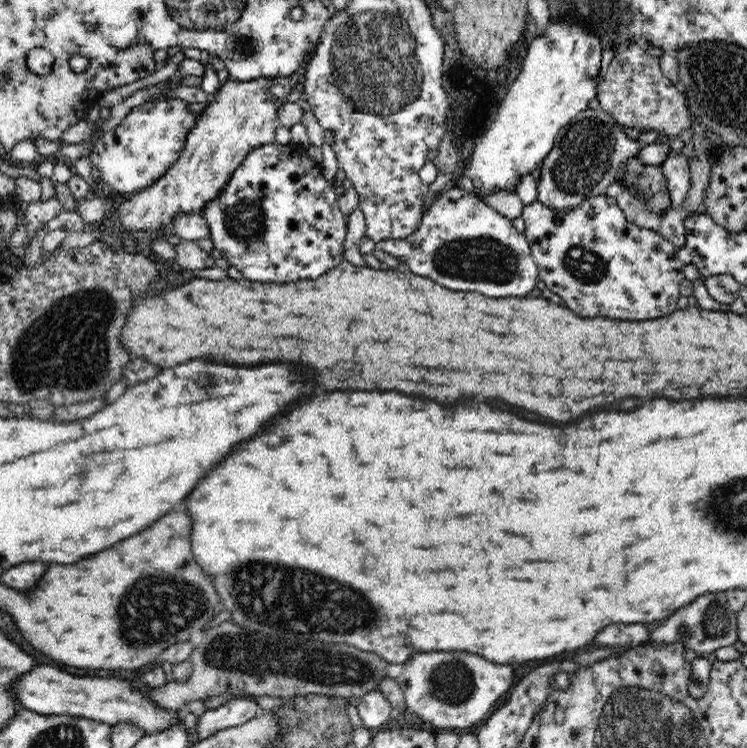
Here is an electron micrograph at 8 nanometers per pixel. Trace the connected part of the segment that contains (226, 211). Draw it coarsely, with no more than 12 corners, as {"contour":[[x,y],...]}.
{"contour":[[300,145],[252,150],[204,208],[244,278],[316,280],[346,216]]}

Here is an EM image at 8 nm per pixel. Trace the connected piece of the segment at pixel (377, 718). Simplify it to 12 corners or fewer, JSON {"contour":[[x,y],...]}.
{"contour":[[378,690],[359,697],[368,729],[385,727],[394,712]]}

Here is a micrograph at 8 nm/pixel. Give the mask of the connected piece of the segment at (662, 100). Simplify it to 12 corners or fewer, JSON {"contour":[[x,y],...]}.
{"contour":[[630,41],[597,89],[624,128],[690,130],[684,94]]}

